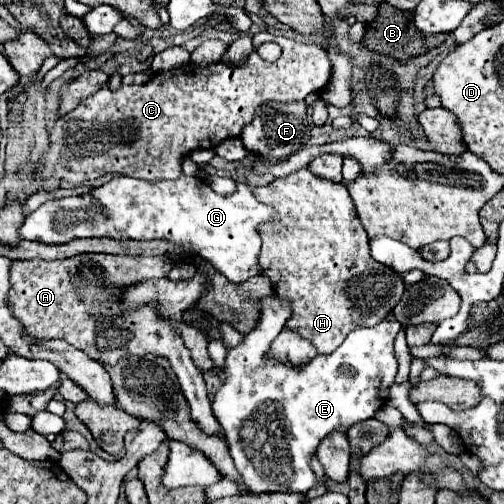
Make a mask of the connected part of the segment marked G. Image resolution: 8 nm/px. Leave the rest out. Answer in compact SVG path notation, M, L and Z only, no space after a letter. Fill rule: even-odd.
M247 164L237 166L237 190L229 196L219 196L211 190L211 186L203 180L197 180L193 176L179 176L177 180L139 180L131 176L117 176L111 182L95 188L89 194L79 196L67 196L61 200L49 200L43 206L39 206L35 212L31 212L21 230L19 236L23 240L37 240L43 244L65 244L75 238L113 238L113 240L165 240L175 244L177 248L191 252L193 256L201 256L203 260L209 260L209 264L221 272L227 280L239 284L251 278L251 272L257 270L257 258L261 250L261 236L259 226L265 222L271 222L277 214L275 208L269 204L259 202L251 186L247 184L247 174L253 168Z

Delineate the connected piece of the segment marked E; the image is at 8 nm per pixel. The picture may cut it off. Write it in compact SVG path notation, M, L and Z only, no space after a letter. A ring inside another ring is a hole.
M275 294L263 300L263 314L253 332L249 332L239 348L227 352L223 366L225 380L211 404L213 416L223 428L225 440L231 450L231 458L243 476L243 482L251 494L271 492L295 492L305 494L321 482L311 468L311 460L325 436L335 430L347 432L355 422L371 418L387 398L387 388L397 374L397 358L393 354L393 340L399 332L397 320L383 320L373 328L357 328L347 340L331 354L317 354L307 366L291 368L275 360L267 360L269 344L277 332L283 330L289 318L289 304Z

